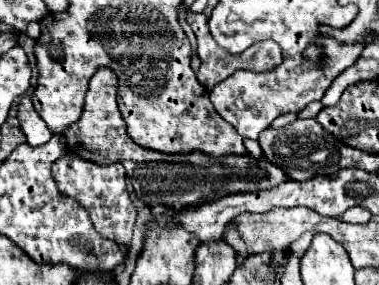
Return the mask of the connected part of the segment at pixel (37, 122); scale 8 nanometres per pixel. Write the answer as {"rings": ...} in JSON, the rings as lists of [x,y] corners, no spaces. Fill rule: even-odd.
{"rings":[[[21,98],[19,102],[19,122],[21,122],[21,130],[27,136],[27,142],[31,146],[39,146],[49,142],[49,138],[53,136],[51,130],[47,128],[47,124],[41,120],[41,116],[37,114],[37,110],[33,108],[29,98]]]}

